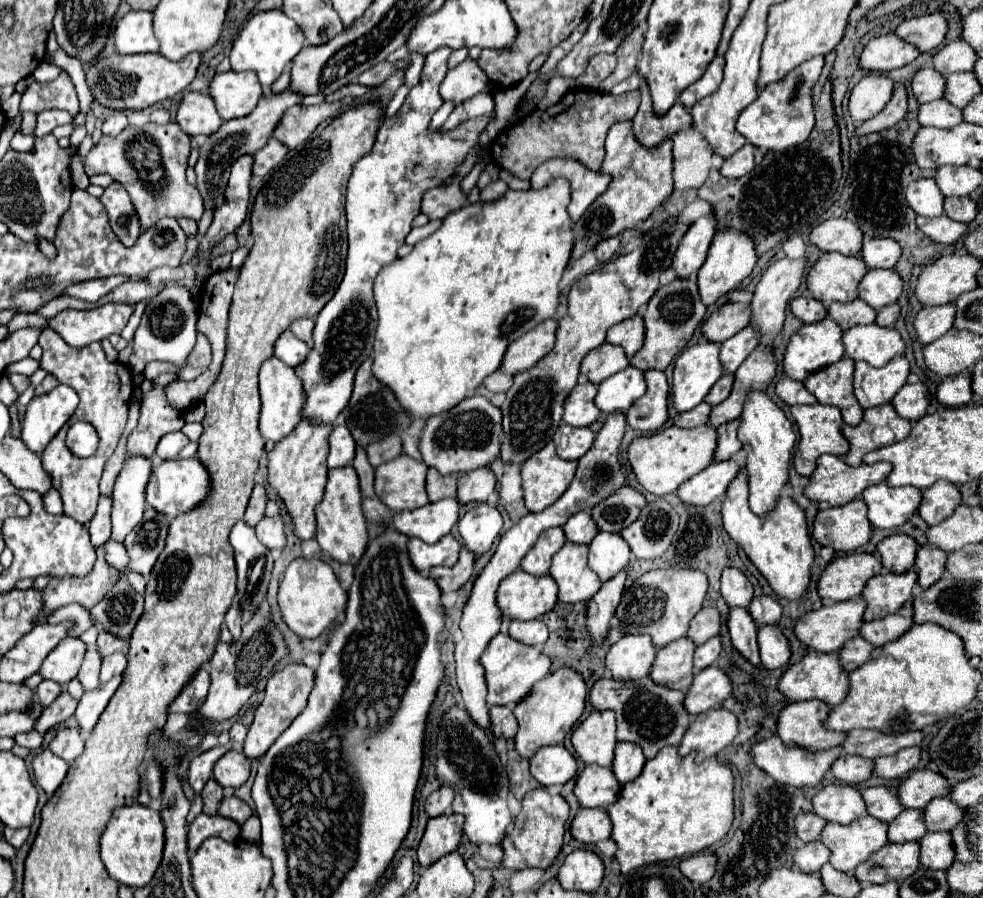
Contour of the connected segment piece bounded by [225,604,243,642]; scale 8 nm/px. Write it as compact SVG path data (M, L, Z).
M233 604L233 608L225 616L225 624L227 624L229 632L233 634L233 642L235 642L241 636L241 626L243 626L241 616L239 616L239 608L235 608L235 604Z

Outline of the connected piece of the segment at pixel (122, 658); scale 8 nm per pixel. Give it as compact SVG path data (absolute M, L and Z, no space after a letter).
M115 652L111 656L105 656L103 658L103 664L101 664L101 682L107 682L111 680L115 674L121 674L127 666L127 656L123 652Z

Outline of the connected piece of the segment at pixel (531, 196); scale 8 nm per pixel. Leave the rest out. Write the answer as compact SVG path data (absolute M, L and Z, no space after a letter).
M563 178L555 180L549 188L541 188L541 190L527 190L527 192L507 190L495 202L485 202L485 204L477 202L477 204L469 204L457 212L451 212L451 216L443 218L441 228L435 234L431 234L429 238L421 240L409 256L395 260L395 264L389 264L387 268L383 268L383 272L379 272L379 276L375 278L375 304L377 304L377 312L379 312L379 322L377 322L377 332L375 332L373 376L383 386L391 388L397 402L411 418L425 422L431 416L437 416L437 414L443 414L443 412L455 408L459 402L469 398L469 392L473 392L477 386L481 386L481 382L489 374L493 374L495 370L501 368L507 346L513 340L517 340L519 336L523 336L525 332L535 328L539 322L555 316L555 308L559 302L559 280L569 262L571 244L573 244L567 204L569 204L569 184Z

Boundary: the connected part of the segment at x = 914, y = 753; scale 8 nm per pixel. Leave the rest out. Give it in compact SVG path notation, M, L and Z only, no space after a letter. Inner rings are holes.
M903 748L895 756L881 756L875 760L875 774L891 780L891 778L905 778L911 770L917 768L921 760L921 748Z

